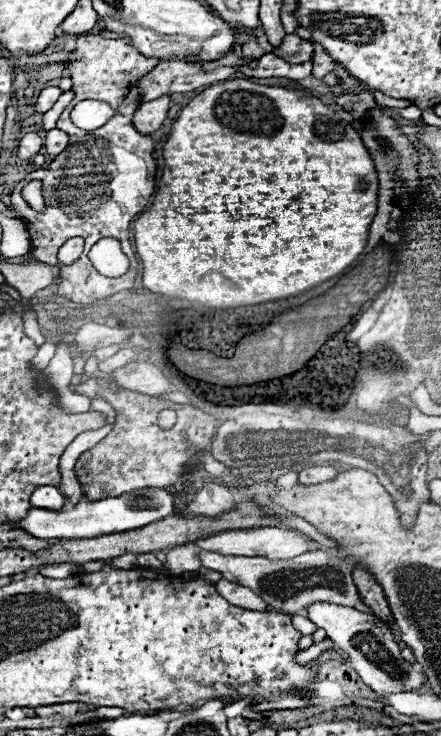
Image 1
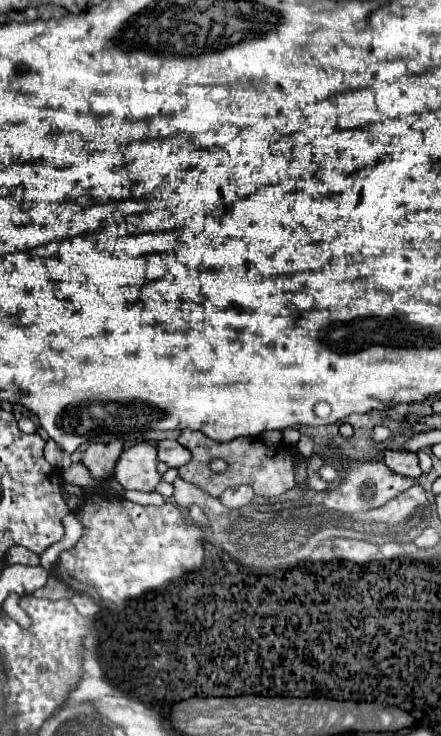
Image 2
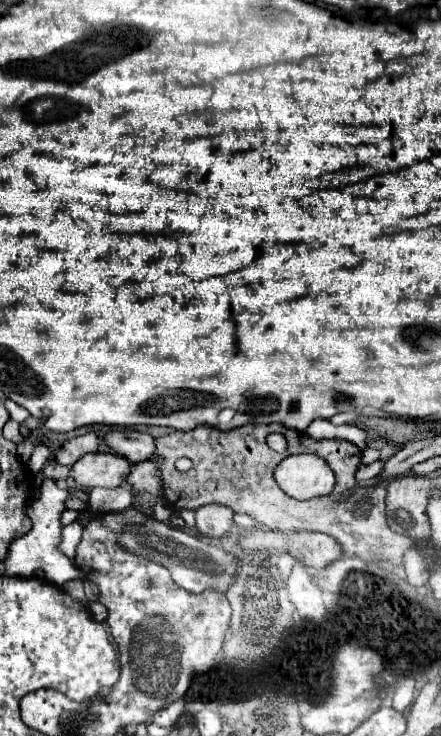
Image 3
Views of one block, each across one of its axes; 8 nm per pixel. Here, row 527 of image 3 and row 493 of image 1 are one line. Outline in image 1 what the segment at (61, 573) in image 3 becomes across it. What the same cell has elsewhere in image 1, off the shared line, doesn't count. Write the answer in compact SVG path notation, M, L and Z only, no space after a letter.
M38 486L32 492L30 504L36 508L46 508L46 510L60 510L64 506L64 496L56 486Z

